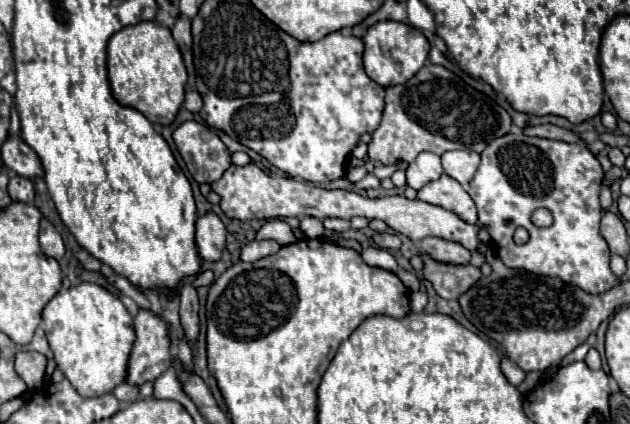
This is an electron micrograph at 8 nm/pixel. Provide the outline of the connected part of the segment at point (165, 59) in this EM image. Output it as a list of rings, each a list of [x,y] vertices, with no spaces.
[[[140,22],[116,32],[108,42],[108,80],[122,106],[142,112],[152,124],[172,124],[184,102],[186,68],[170,30],[158,22]]]

